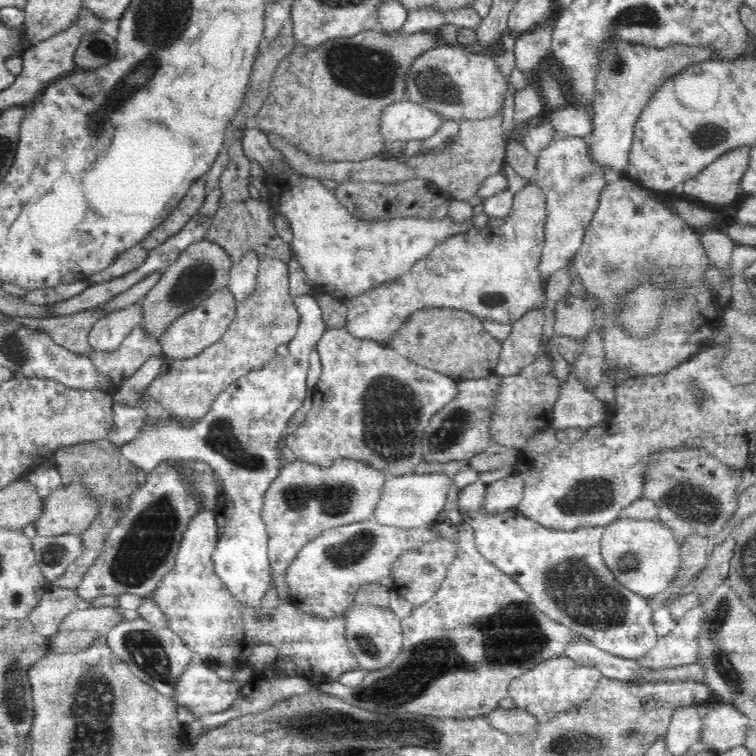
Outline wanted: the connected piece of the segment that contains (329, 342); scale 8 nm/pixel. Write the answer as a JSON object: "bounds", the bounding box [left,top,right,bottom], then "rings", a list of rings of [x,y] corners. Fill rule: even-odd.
{"bounds":[284,326,457,476],"rings":[[[345,326],[327,329],[317,344],[322,363],[318,382],[312,389],[313,405],[304,421],[287,436],[284,444],[298,460],[320,468],[350,458],[363,462],[387,476],[414,474],[423,461],[422,437],[432,416],[457,394],[457,381],[402,356],[396,349],[352,336]]]}

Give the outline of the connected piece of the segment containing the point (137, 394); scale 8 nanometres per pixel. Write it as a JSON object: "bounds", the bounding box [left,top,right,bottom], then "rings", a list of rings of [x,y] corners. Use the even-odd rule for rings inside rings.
{"bounds":[112,351,162,405],"rings":[[[158,351],[124,382],[116,393],[112,393],[113,402],[124,405],[135,405],[141,401],[143,390],[148,389],[151,382],[158,376],[161,369],[162,354]]]}

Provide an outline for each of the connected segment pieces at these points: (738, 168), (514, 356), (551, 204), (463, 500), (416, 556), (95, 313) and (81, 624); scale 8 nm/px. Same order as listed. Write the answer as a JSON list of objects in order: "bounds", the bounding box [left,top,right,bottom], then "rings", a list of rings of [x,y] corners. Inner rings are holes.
[{"bounds":[683,147,752,207],"rings":[[[739,147],[723,155],[718,161],[715,161],[705,170],[702,170],[696,178],[684,183],[683,193],[686,194],[686,196],[692,196],[692,198],[704,202],[704,204],[710,204],[715,207],[731,204],[738,198],[736,188],[738,188],[738,184],[740,184],[746,172],[746,168],[748,168],[750,150],[752,150],[752,147]]]},{"bounds":[496,307,544,376],"rings":[[[544,307],[528,311],[521,319],[511,324],[511,333],[502,343],[502,350],[496,364],[496,375],[516,376],[536,360],[540,352],[540,339],[544,326]]]},{"bounds":[531,135,612,284],"rings":[[[560,135],[540,152],[537,170],[531,180],[544,191],[547,199],[545,243],[538,267],[544,284],[555,271],[567,267],[581,247],[586,228],[598,210],[600,193],[612,179],[607,173],[592,160],[586,138]]]},{"bounds":[454,465,677,659],"rings":[[[470,465],[459,470],[454,482],[459,491],[459,507],[464,522],[474,531],[475,547],[484,559],[490,561],[498,570],[510,576],[528,594],[532,604],[557,624],[562,624],[576,632],[582,640],[613,656],[628,659],[643,658],[655,648],[660,637],[669,636],[677,626],[668,606],[653,610],[649,599],[628,590],[619,584],[610,572],[601,555],[601,538],[604,527],[592,526],[572,531],[550,530],[526,518],[517,508],[502,514],[489,516],[481,511],[487,485],[478,480],[479,472]]]},{"bounds":[392,536,458,607],"rings":[[[438,536],[436,540],[424,544],[416,550],[408,550],[408,552],[400,554],[398,560],[392,564],[392,577],[394,577],[392,589],[408,600],[413,607],[424,604],[442,586],[448,568],[456,560],[457,546],[458,544],[454,541]]]},{"bounds":[15,305,108,357],"rings":[[[101,305],[88,308],[76,314],[60,316],[60,318],[18,317],[15,321],[22,325],[41,328],[46,331],[58,346],[70,351],[90,357],[92,348],[88,345],[88,335],[93,324],[106,316],[108,312],[101,310]]]},{"bounds":[61,606,125,633],"rings":[[[120,606],[88,607],[75,610],[64,618],[61,624],[62,631],[94,631],[94,633],[106,633],[125,620]]]}]

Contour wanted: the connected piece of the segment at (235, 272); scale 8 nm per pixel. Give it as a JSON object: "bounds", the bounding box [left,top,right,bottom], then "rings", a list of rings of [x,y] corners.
{"bounds":[227,252,259,302],"rings":[[[248,252],[238,264],[233,265],[227,287],[233,292],[237,302],[244,302],[254,292],[258,281],[259,258],[255,252]]]}

